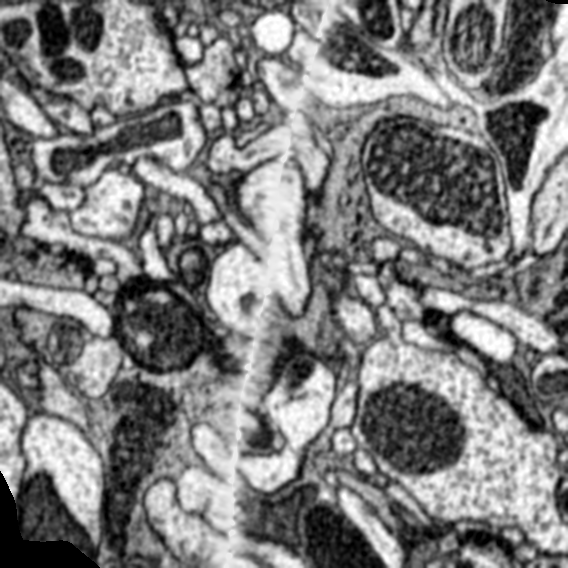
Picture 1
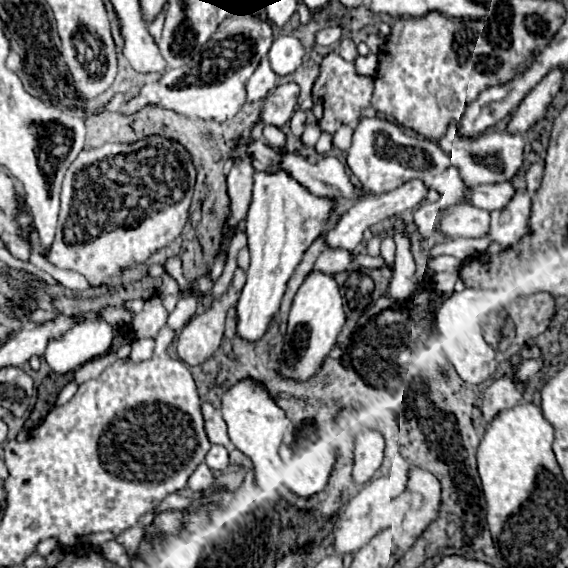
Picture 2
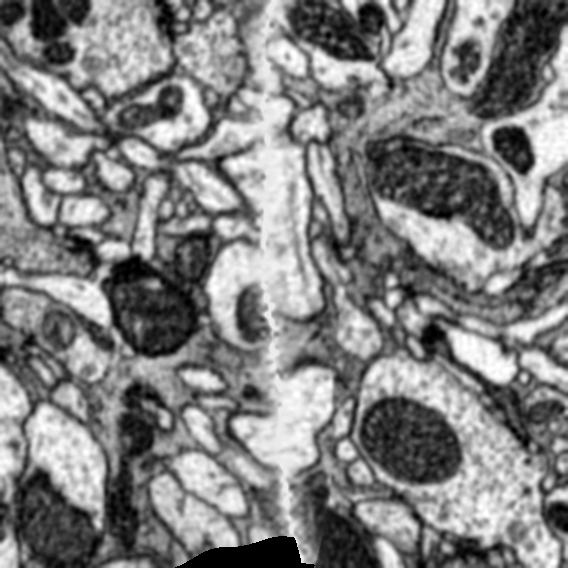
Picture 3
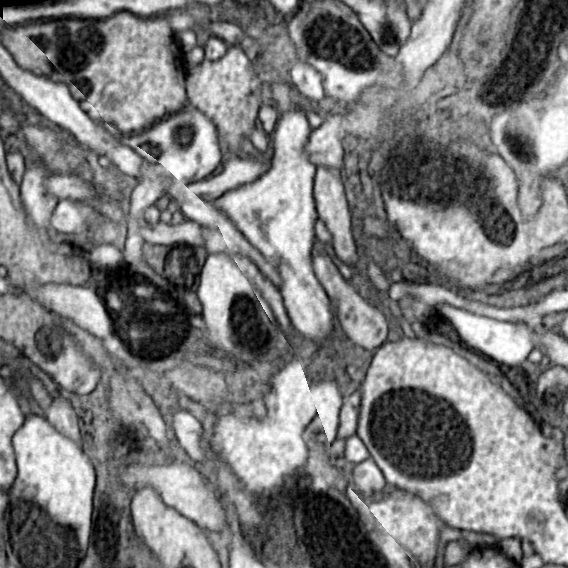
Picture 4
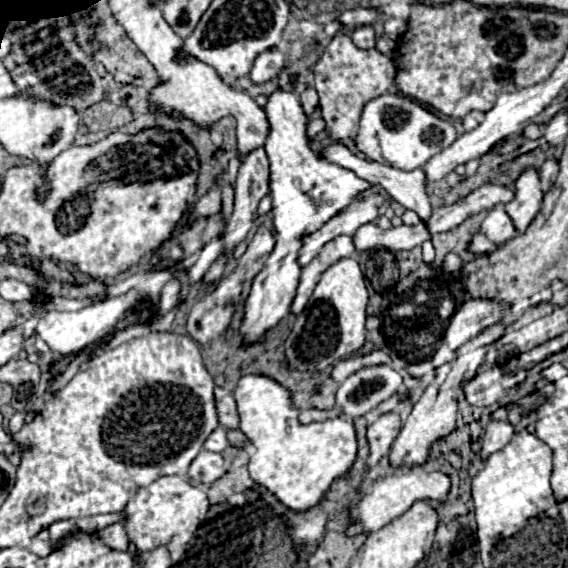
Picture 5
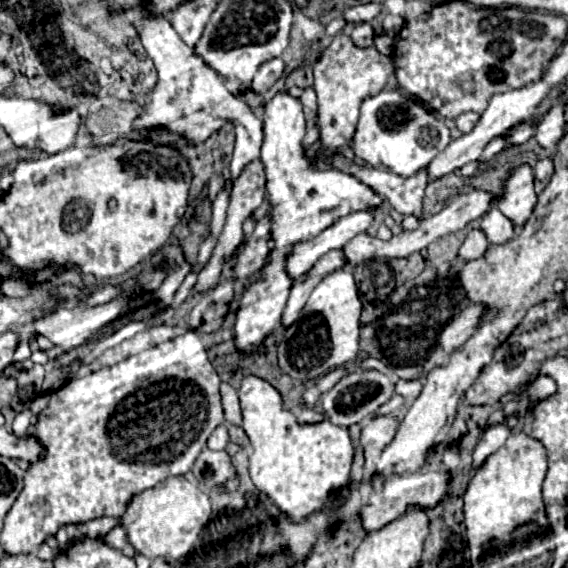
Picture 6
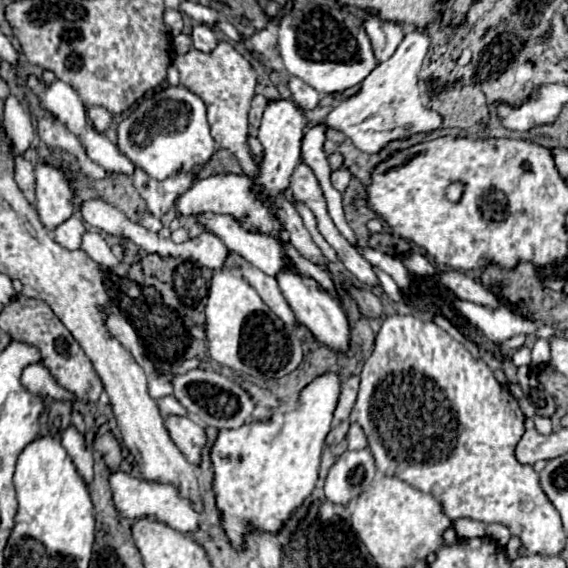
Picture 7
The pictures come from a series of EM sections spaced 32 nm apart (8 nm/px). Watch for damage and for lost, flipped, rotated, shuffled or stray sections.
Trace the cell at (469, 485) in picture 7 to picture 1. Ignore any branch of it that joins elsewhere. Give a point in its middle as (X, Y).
(462, 452)

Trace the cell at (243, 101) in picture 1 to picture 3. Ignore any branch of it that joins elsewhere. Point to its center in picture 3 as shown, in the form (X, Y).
(245, 94)

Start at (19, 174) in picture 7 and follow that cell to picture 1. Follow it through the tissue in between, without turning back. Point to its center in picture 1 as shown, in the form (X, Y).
(23, 178)

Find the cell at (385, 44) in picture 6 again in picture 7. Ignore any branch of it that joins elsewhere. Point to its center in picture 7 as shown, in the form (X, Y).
(180, 44)

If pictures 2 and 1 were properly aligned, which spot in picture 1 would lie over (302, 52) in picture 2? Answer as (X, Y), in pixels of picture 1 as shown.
(255, 30)

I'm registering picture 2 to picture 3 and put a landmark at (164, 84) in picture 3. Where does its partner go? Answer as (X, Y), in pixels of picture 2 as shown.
(385, 123)

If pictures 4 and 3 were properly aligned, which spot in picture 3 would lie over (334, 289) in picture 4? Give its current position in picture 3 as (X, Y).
(331, 271)

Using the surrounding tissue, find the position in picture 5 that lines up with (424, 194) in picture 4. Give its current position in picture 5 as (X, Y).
(154, 175)

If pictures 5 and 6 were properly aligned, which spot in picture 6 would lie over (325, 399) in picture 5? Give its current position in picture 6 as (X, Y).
(317, 405)

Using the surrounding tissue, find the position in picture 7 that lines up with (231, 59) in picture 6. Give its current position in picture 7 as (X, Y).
(343, 77)

